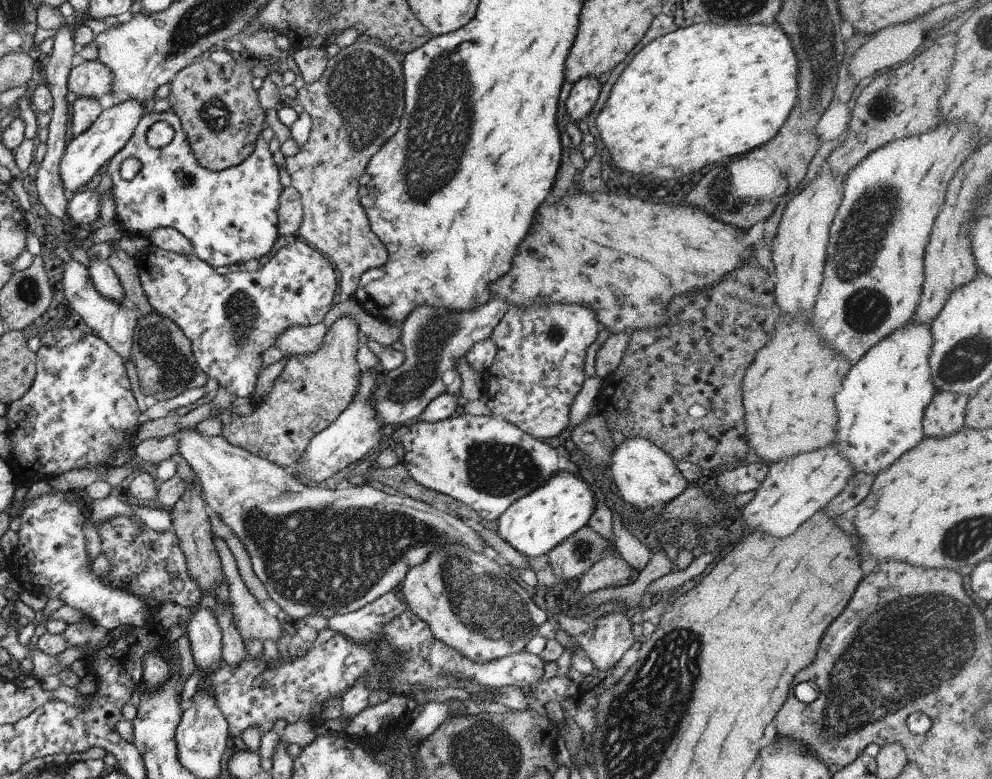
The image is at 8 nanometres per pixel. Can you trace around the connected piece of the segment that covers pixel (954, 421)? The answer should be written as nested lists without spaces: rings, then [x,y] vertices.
[[[935,391],[923,410],[921,418],[923,436],[943,438],[949,436],[951,432],[957,432],[963,426],[963,408],[965,396]]]

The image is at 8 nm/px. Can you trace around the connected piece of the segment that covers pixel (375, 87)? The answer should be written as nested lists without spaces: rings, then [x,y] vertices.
[[[371,39],[357,40],[328,57],[323,74],[317,80],[299,88],[293,101],[293,104],[302,106],[303,111],[311,119],[307,140],[299,152],[284,157],[284,167],[290,178],[290,186],[299,192],[302,204],[302,221],[296,237],[313,246],[317,252],[321,252],[339,272],[337,293],[344,297],[352,296],[363,272],[369,268],[379,268],[387,262],[385,247],[371,232],[367,216],[359,204],[357,188],[367,161],[395,134],[399,126],[404,111],[403,88],[401,62],[395,58],[393,51]]]

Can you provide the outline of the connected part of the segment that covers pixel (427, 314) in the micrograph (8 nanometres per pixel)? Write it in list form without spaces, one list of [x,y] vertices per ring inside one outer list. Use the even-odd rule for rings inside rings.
[[[491,297],[485,304],[461,312],[445,306],[415,306],[409,316],[399,325],[399,343],[405,355],[403,362],[387,374],[380,376],[375,392],[371,392],[371,402],[375,408],[375,418],[387,431],[402,424],[409,424],[413,418],[441,394],[457,394],[457,404],[463,402],[459,395],[460,379],[456,364],[459,358],[473,344],[490,336],[493,327],[508,309],[507,302]]]

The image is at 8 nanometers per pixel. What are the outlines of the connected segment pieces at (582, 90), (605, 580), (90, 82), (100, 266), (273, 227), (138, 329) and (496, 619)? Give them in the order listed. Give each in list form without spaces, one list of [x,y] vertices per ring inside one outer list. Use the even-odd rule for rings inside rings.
[[[587,76],[577,80],[571,86],[569,95],[564,102],[567,118],[571,124],[577,125],[579,120],[583,120],[594,102],[597,100],[600,86],[597,77]]]
[[[617,550],[594,562],[575,583],[575,589],[581,596],[598,588],[625,586],[637,578],[638,572],[633,570],[621,558]]]
[[[83,61],[69,70],[66,90],[73,92],[76,98],[91,98],[97,102],[105,95],[111,96],[111,82],[111,70],[104,64],[99,61]]]
[[[88,254],[88,257],[89,266],[87,266],[87,270],[95,290],[97,290],[103,298],[107,298],[107,300],[111,300],[111,302],[115,302],[115,304],[121,303],[124,297],[123,288],[121,288],[119,280],[117,280],[117,277],[113,274],[111,268],[109,268],[109,265],[102,260],[97,260],[97,258],[91,254]]]
[[[149,112],[141,117],[135,126],[131,138],[116,152],[106,163],[105,174],[111,180],[110,194],[114,205],[114,220],[123,225],[129,233],[129,237],[143,236],[147,238],[147,232],[153,232],[155,228],[172,228],[182,234],[193,248],[193,255],[207,263],[211,268],[239,267],[246,260],[259,260],[271,250],[275,240],[279,236],[277,232],[276,210],[279,194],[283,187],[279,183],[279,174],[268,144],[263,137],[253,144],[253,152],[238,165],[220,171],[210,171],[196,163],[189,142],[187,142],[180,120],[173,112]],[[153,122],[167,122],[173,129],[174,135],[171,142],[163,148],[151,148],[145,142],[145,132]],[[125,158],[135,158],[140,161],[140,171],[129,181],[119,176],[119,164]]]
[[[153,311],[137,320],[131,338],[131,361],[135,366],[139,388],[147,402],[155,404],[169,400],[188,388],[199,388],[208,379],[199,367],[189,348],[189,340],[168,318]]]
[[[444,544],[443,548],[431,552],[427,560],[407,570],[397,593],[407,604],[408,610],[427,624],[435,640],[475,664],[487,664],[507,654],[523,651],[525,644],[538,634],[539,625],[547,618],[548,613],[542,611],[513,579],[514,573],[506,571],[503,563],[494,557],[477,554],[458,544]]]

